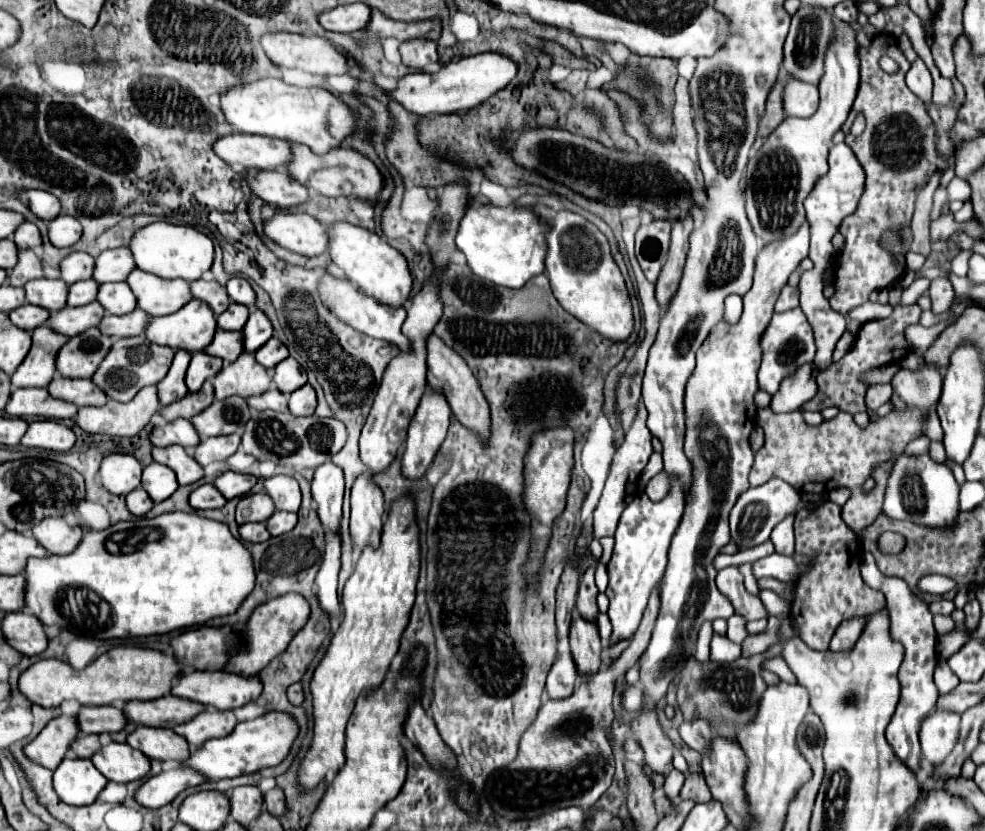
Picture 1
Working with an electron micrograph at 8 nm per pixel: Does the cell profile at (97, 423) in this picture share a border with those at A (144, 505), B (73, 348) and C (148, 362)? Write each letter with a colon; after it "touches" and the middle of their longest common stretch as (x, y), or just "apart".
A: apart
B: apart
C: touches (133, 397)

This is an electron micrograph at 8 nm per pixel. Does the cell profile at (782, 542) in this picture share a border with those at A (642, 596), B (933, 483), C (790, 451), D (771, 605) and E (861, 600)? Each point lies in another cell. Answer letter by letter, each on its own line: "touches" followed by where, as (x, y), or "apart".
A: apart
B: apart
C: apart
D: apart
E: touches (793, 533)

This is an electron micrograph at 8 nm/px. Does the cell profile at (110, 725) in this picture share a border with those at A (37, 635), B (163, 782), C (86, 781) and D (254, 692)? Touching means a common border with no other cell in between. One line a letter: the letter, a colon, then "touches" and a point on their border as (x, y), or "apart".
A: apart
B: apart
C: apart
D: apart

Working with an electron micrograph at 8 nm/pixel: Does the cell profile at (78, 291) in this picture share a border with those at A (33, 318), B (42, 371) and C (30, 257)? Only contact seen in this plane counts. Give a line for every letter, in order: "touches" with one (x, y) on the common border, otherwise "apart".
A: apart
B: apart
C: apart

